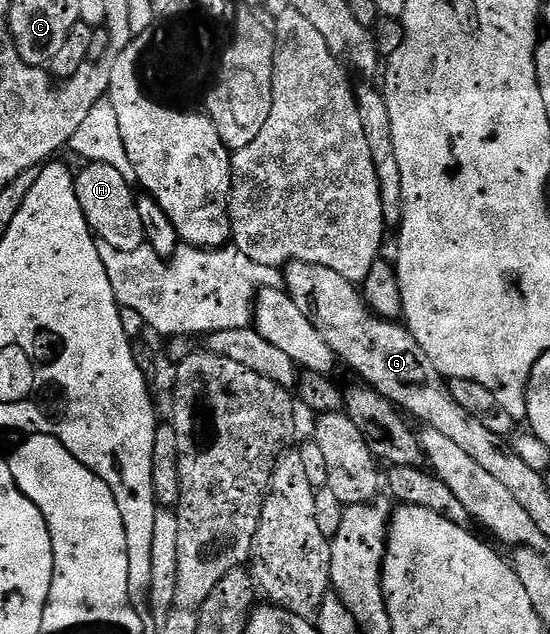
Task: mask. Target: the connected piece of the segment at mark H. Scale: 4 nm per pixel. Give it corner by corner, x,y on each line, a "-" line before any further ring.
86,163
84,167
85,169
81,173
78,171
75,176
77,197
94,237
107,242
107,246
115,246
115,250
120,252
146,247
142,219
139,218
136,205
138,197
133,194
134,185
131,180
123,178
112,166

